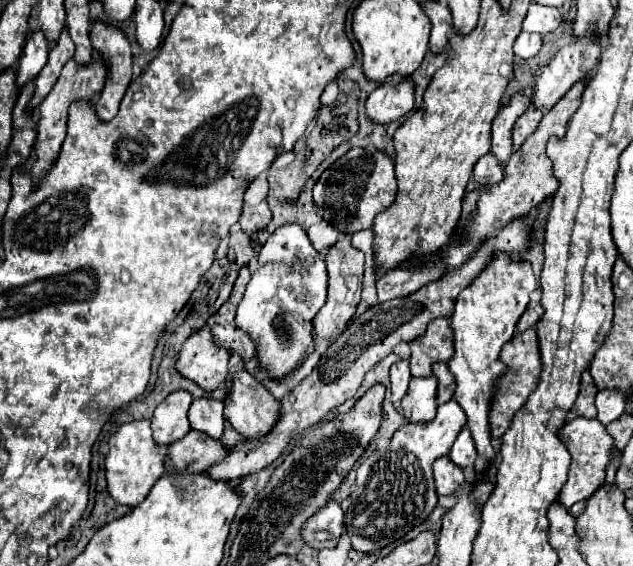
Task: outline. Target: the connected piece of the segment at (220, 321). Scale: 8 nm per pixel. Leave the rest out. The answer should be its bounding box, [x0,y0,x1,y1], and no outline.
[207,264,257,362]

